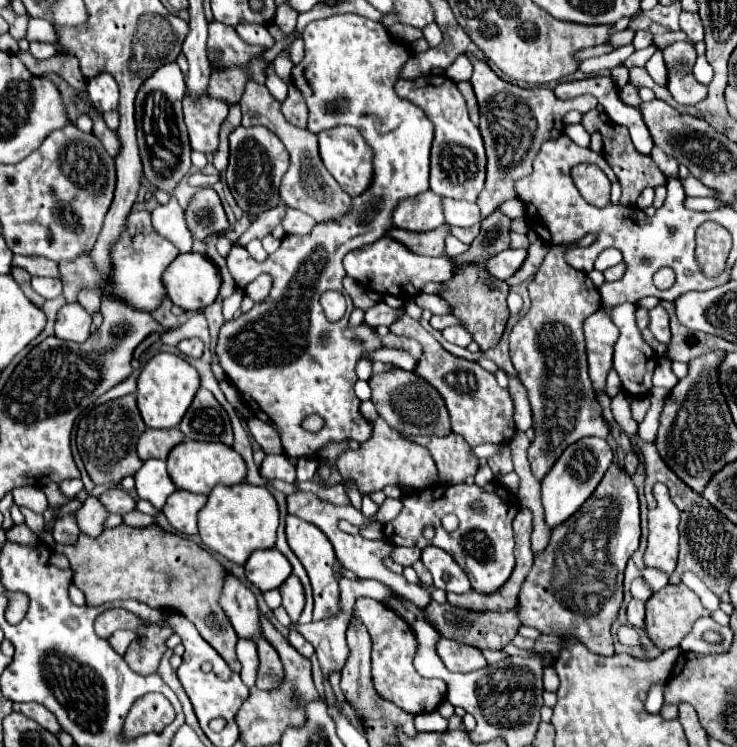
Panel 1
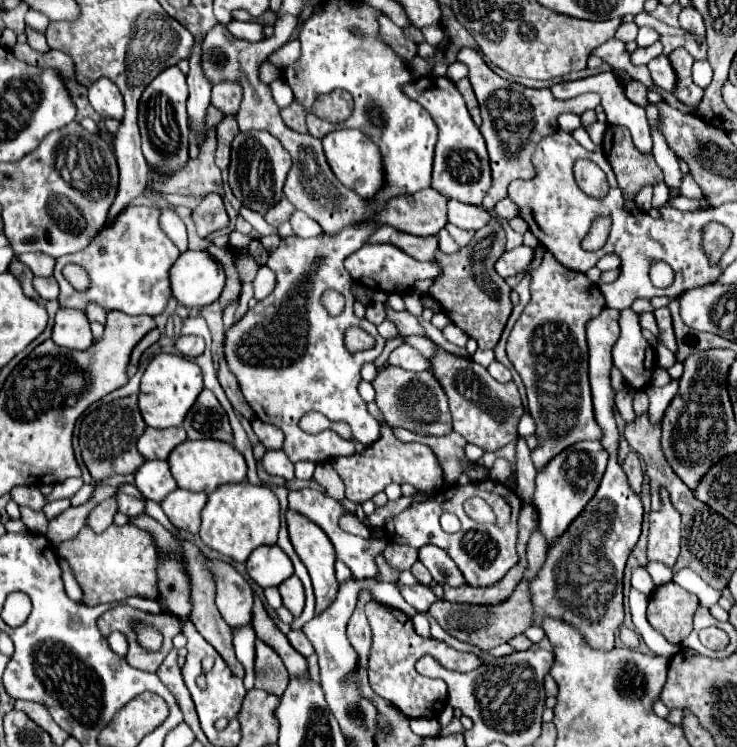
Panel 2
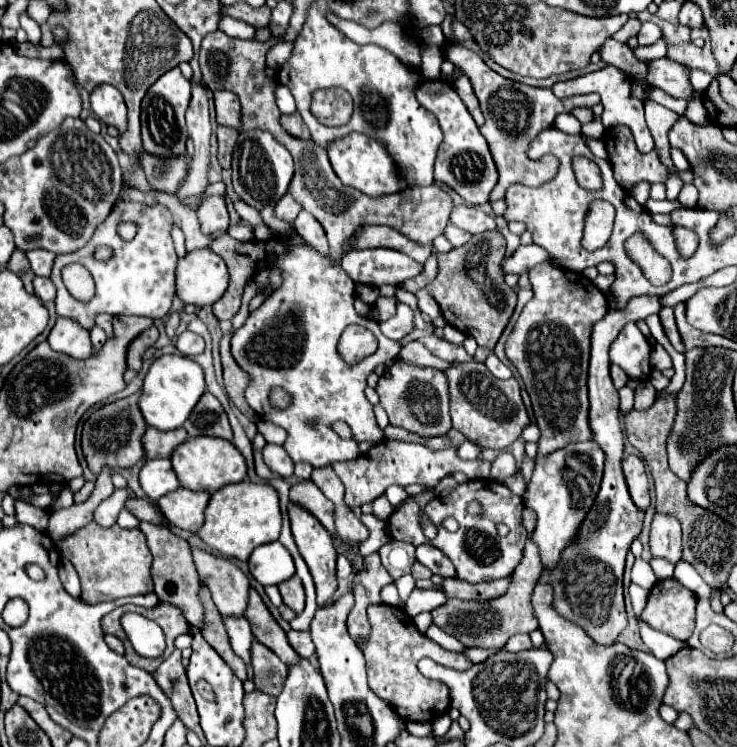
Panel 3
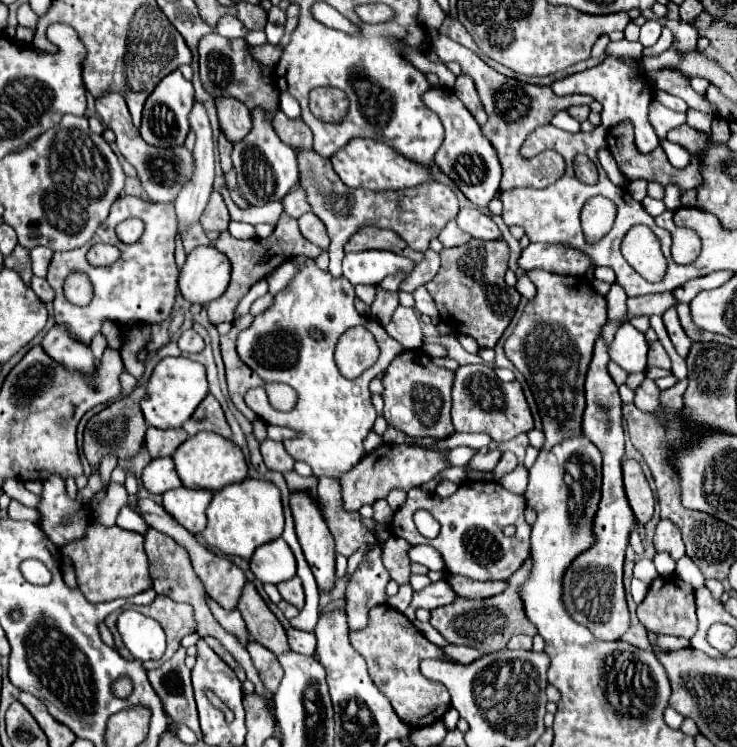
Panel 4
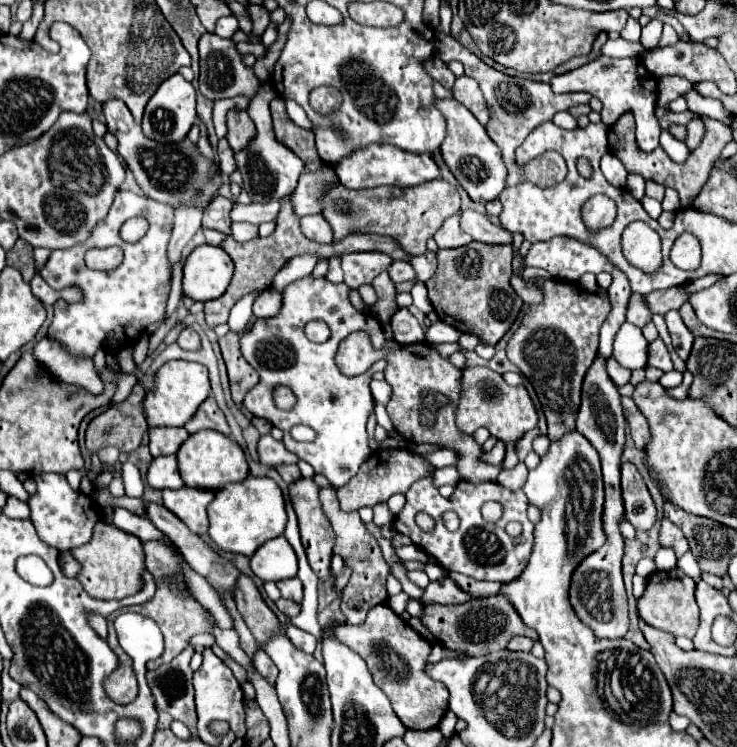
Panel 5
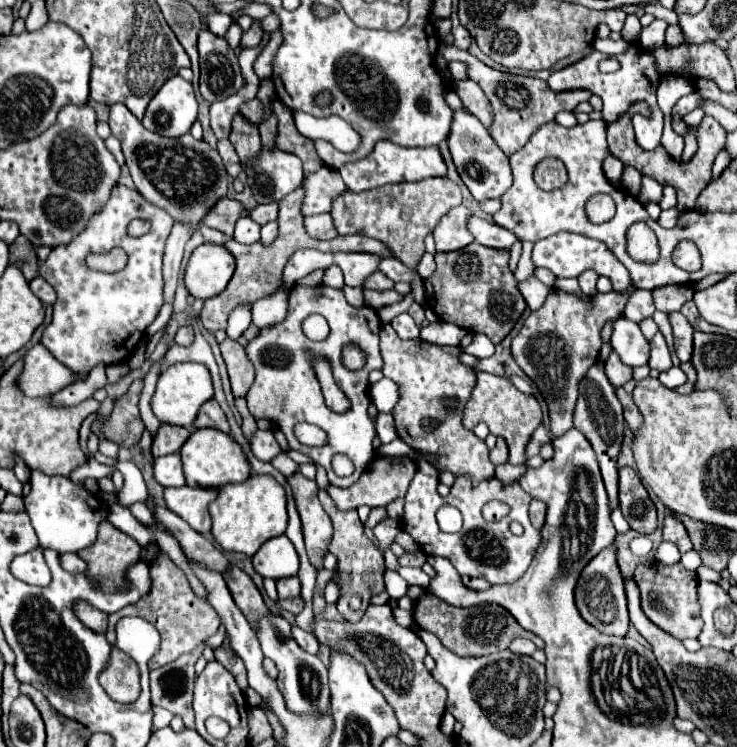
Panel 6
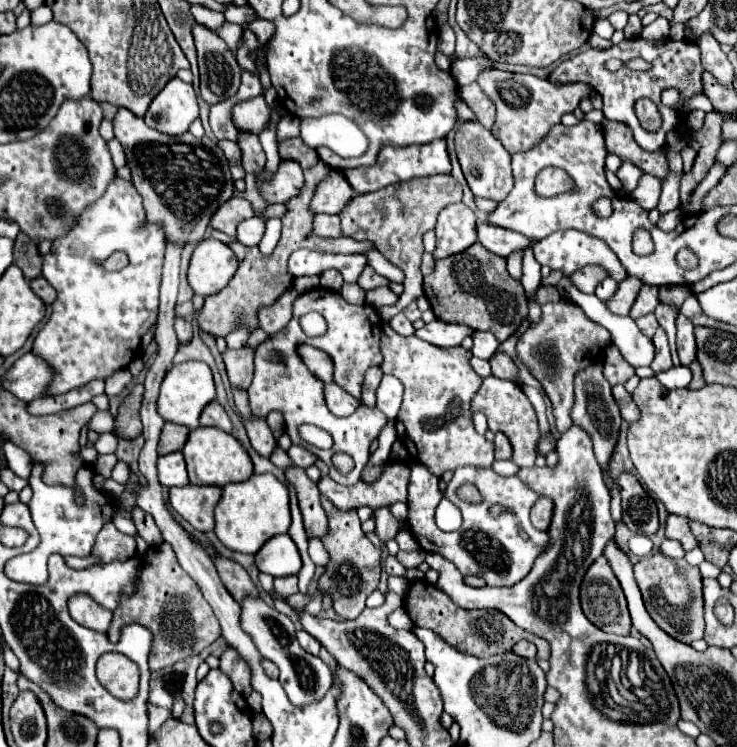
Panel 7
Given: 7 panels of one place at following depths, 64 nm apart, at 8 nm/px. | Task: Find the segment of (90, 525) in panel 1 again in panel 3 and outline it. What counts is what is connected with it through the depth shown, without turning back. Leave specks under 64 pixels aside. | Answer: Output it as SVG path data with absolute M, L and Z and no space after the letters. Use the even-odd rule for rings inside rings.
M114 490L114 494L110 498L106 498L94 512L94 522L100 524L102 528L108 528L112 524L116 524L116 518L120 514L120 510L124 508L128 494L126 490Z

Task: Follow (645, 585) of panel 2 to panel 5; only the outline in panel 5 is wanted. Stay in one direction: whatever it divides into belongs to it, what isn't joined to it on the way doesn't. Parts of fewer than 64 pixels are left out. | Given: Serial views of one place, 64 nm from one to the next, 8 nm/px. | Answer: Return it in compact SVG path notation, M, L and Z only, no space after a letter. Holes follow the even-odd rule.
M642 558L642 560L638 562L638 566L636 566L636 574L642 576L644 580L646 580L650 574L654 574L654 572L656 572L656 566L654 566L654 560L652 560L652 558Z

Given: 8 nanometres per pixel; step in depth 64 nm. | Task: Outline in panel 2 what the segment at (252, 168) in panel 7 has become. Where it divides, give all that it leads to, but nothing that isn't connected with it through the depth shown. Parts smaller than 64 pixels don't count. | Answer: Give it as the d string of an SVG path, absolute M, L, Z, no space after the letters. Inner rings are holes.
M218 82L212 86L212 104L226 114L238 112L242 102L242 88L238 82Z

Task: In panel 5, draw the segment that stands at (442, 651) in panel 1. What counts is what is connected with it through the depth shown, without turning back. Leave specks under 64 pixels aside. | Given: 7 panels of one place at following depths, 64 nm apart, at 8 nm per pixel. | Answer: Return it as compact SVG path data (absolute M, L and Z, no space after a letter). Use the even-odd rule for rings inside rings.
M378 604L368 612L368 618L362 626L338 626L336 638L348 644L354 652L358 652L374 678L374 684L390 698L396 716L402 720L406 728L412 730L430 730L438 726L442 716L448 710L448 690L444 684L434 682L424 674L426 658L430 656L430 642L414 632L408 622L404 622L390 606Z

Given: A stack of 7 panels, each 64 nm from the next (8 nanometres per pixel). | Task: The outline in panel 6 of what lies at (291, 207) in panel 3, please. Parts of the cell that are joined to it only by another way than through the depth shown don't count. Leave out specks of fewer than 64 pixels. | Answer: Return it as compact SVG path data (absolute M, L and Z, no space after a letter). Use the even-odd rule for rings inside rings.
M320 168L318 172L306 172L304 174L304 200L302 200L302 214L322 214L330 212L332 200L344 192L344 182L340 180L340 174L336 168Z

